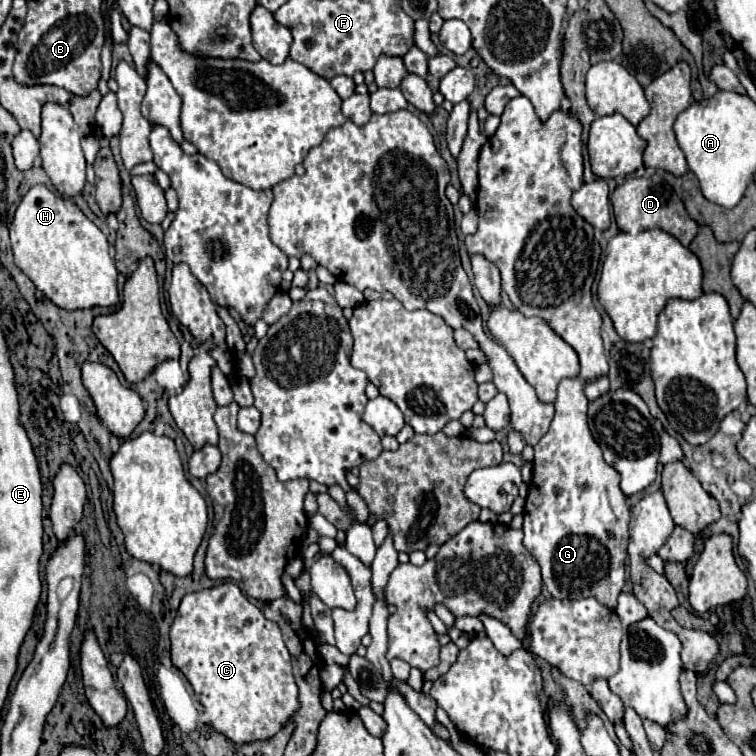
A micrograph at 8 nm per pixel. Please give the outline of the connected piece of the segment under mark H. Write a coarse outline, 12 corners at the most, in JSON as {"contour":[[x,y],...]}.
{"contour":[[31,187],[11,223],[17,267],[57,307],[119,303],[107,237]]}

